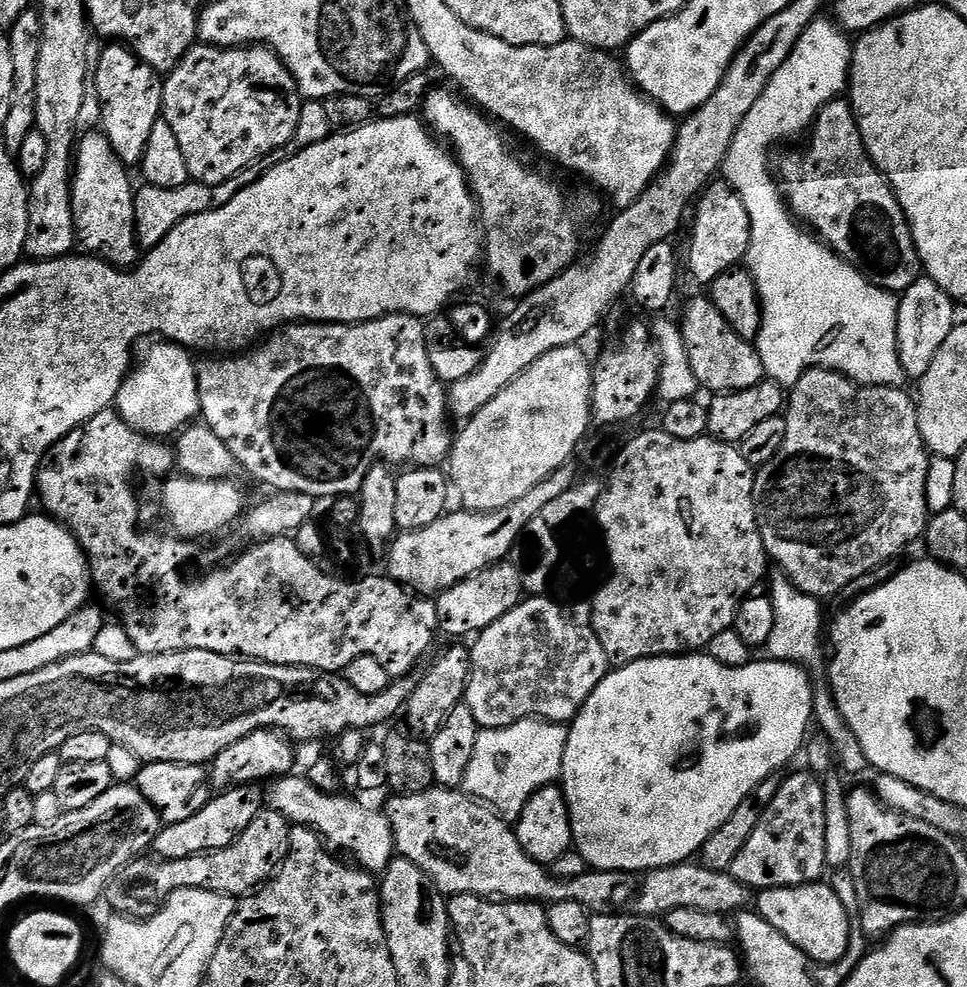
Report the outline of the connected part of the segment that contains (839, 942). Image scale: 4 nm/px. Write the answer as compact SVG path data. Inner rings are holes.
M828 882L803 884L797 888L770 888L757 896L760 897L757 900L755 897L755 911L811 959L826 965L843 959L850 940L850 920Z

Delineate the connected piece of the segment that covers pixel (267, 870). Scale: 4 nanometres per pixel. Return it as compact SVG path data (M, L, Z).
M262 810L230 846L213 852L199 852L177 860L161 860L144 854L134 859L108 883L106 901L113 913L129 918L147 918L164 907L170 894L183 888L220 892L243 898L268 883L290 852L293 825L277 812Z

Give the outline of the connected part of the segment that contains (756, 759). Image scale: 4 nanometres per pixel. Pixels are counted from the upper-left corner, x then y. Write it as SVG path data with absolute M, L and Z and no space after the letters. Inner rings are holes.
M681 654L679 656L655 656L649 660L639 660L609 671L598 682L594 694L582 706L575 720L568 728L568 741L564 755L562 787L568 803L568 813L572 819L572 842L575 851L582 854L589 869L609 872L630 872L647 874L653 868L669 868L675 864L691 861L703 848L705 842L738 810L738 805L752 795L767 776L777 775L796 755L801 755L809 735L808 724L813 723L812 693L813 677L798 664L788 664L785 660L763 658L755 664L749 662L741 668L727 668L707 654Z

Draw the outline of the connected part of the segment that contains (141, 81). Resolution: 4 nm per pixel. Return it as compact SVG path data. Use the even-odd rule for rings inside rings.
M112 42L100 56L100 65L94 68L94 95L100 99L100 124L107 136L110 146L114 146L114 154L126 166L138 166L146 154L146 144L150 142L150 132L154 130L154 122L162 119L164 110L164 80L161 73L155 72L146 62L136 57L131 48L120 42Z

